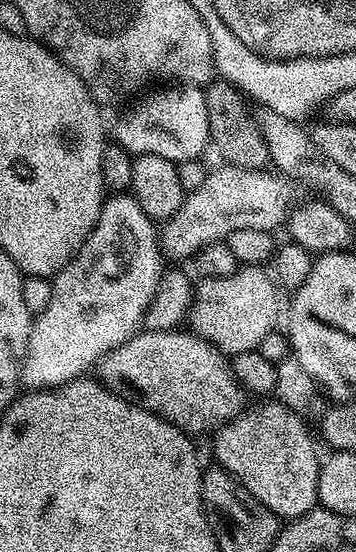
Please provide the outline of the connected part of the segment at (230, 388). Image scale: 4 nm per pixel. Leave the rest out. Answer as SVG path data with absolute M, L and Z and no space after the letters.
M191 330L136 332L130 340L123 342L123 346L102 358L100 372L100 383L109 391L134 392L141 407L186 434L216 433L217 429L240 416L246 407L247 393L233 375L225 353Z

